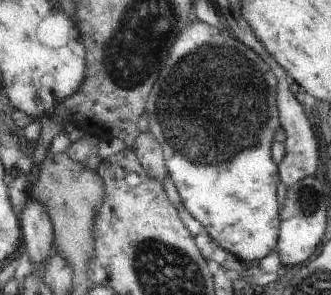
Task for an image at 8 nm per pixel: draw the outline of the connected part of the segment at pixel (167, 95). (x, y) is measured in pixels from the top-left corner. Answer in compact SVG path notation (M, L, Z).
M193 18L188 26L185 26L183 33L173 43L173 51L168 55L165 65L160 70L160 78L153 86L153 95L149 96L149 111L146 111L148 116L149 130L156 137L157 141L161 143L166 157L167 169L169 175L178 194L181 198L181 204L187 208L187 211L196 217L203 227L208 231L213 239L216 239L227 251L236 254L243 261L254 261L257 263L259 259L267 257L269 253L276 251L278 242L280 241L280 227L281 216L279 201L277 201L277 193L279 193L280 183L280 166L277 167L275 160L273 160L273 141L277 135L277 129L281 127L280 108L277 107L278 95L278 81L273 70L253 49L249 49L245 43L234 36L232 32L227 29L225 24L222 28L217 29L213 25L201 22L201 20Z

